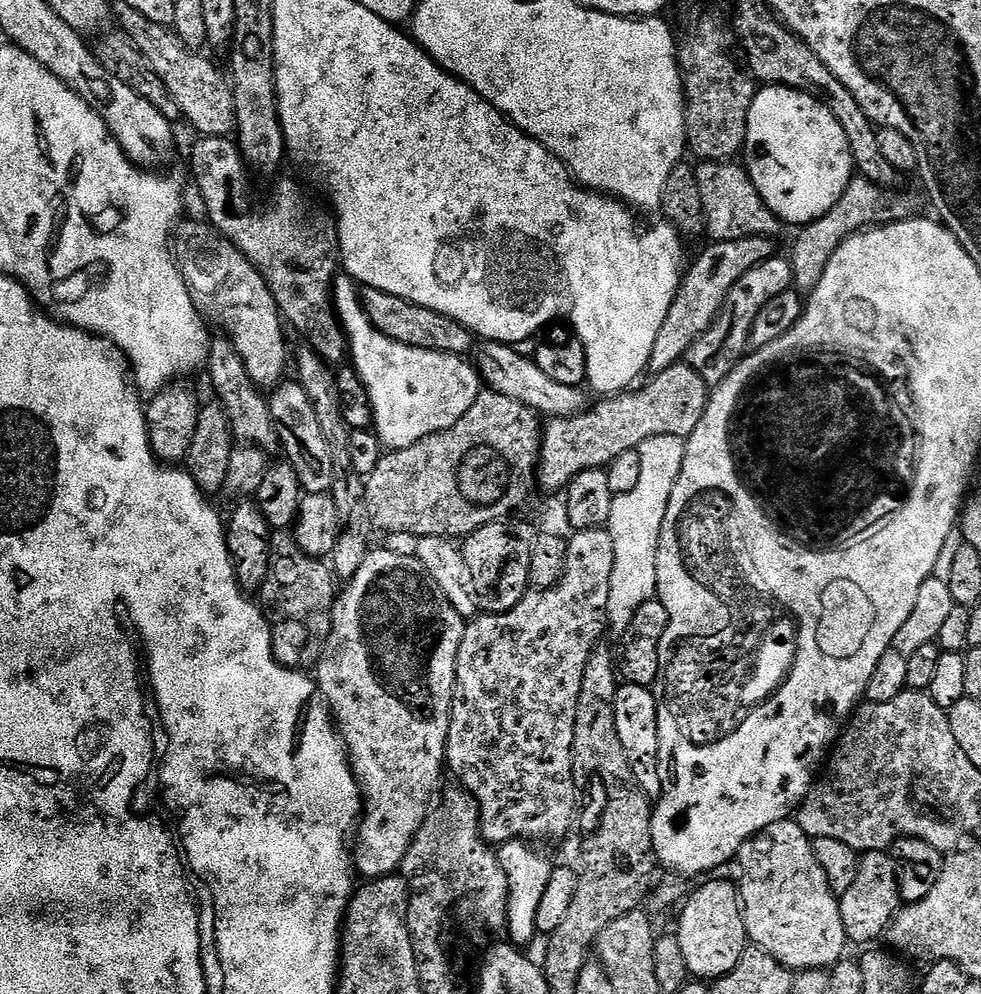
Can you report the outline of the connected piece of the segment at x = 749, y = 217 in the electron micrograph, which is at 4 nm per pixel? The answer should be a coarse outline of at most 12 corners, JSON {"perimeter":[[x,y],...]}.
{"perimeter":[[736,162],[695,165],[713,241],[775,237],[782,222]]}

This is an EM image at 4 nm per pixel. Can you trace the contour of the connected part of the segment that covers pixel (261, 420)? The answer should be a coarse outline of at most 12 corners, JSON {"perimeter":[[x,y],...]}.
{"perimeter":[[227,337],[211,341],[206,368],[233,437],[277,451],[273,409]]}

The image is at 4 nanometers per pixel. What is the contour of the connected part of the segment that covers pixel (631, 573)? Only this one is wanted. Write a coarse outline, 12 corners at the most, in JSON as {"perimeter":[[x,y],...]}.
{"perimeter":[[686,444],[640,445],[638,486],[613,496],[606,624],[623,637],[656,596],[656,555]]}

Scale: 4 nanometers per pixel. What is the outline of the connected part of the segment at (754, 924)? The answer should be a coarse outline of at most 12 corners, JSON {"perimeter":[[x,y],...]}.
{"perimeter":[[795,819],[740,848],[748,939],[789,970],[845,955],[837,893]]}

